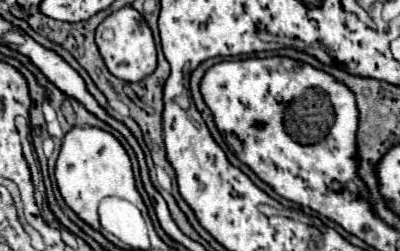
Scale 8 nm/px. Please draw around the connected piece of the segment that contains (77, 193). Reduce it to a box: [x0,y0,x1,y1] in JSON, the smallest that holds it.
[54,127,142,227]

